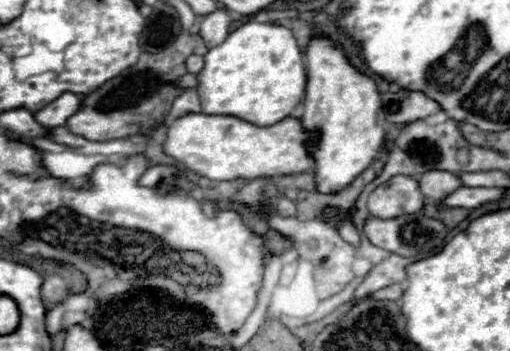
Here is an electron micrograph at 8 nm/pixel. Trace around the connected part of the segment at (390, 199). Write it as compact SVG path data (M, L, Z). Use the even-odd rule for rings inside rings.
M392 176L368 196L368 212L378 218L416 214L420 210L422 194L412 176Z

